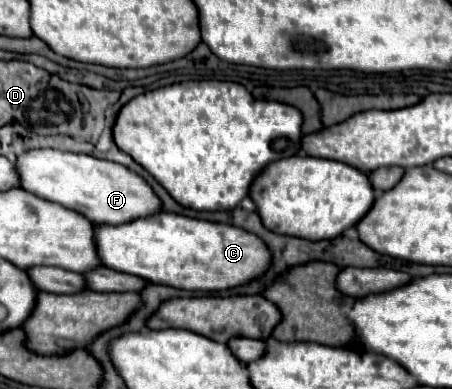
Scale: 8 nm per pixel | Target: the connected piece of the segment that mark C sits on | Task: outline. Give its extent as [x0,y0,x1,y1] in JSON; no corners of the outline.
[94,212,272,292]

